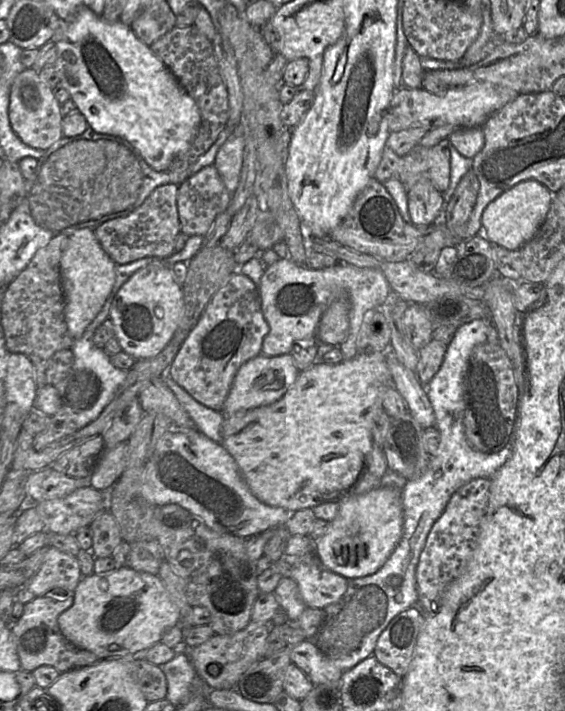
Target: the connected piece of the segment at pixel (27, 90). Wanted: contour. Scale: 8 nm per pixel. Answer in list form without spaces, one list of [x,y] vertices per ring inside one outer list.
[[[25,68],[17,75],[11,86],[9,103],[11,127],[26,145],[45,151],[63,137],[60,106],[52,89],[41,80],[39,71]]]

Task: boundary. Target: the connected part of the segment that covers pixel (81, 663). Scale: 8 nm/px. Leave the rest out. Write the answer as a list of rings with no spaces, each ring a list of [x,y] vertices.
[[[47,595],[36,596],[24,604],[20,619],[11,626],[22,670],[32,672],[39,666],[51,666],[63,673],[95,664],[100,660],[94,653],[70,643],[60,631],[58,617],[73,602],[74,597],[72,595],[65,599]]]

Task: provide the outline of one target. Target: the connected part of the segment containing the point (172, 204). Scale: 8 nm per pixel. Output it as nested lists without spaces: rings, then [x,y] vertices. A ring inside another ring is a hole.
[[[175,184],[159,186],[129,215],[108,220],[94,229],[101,247],[115,264],[128,264],[146,257],[164,260],[175,253],[175,241],[181,233],[177,192]]]

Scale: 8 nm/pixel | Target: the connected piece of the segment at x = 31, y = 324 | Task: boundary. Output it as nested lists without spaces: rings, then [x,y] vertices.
[[[58,235],[40,248],[27,267],[8,285],[1,306],[6,348],[10,353],[22,353],[30,358],[38,390],[47,384],[46,370],[54,353],[70,349],[74,342],[65,321],[60,272],[60,260],[67,243],[67,236]]]

